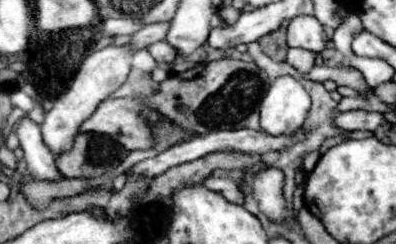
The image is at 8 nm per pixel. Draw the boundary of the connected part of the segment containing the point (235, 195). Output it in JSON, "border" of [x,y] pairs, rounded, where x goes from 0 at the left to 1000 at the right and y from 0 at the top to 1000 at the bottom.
{"border":[[[525,725],[515,742],[515,758],[525,775],[535,775],[535,783],[561,791],[586,832],[616,832],[616,791],[611,791],[606,758],[591,734],[581,734],[581,725]]]}

